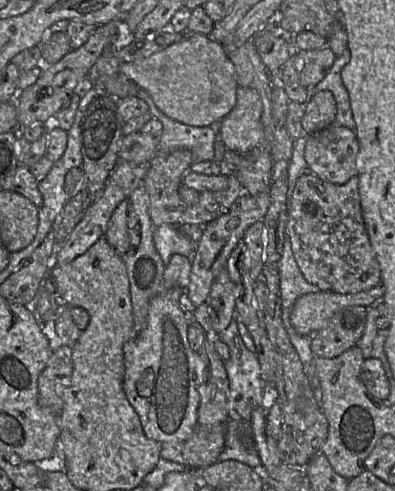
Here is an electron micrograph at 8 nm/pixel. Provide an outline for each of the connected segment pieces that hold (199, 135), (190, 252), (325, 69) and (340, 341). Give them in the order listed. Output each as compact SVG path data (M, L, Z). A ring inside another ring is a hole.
M137 85L135 90L137 96L148 105L150 115L162 124L162 133L158 137L158 153L186 149L192 153L192 163L213 161L214 143L219 135L220 122L208 126L193 126L179 122L161 112L145 90Z
M163 224L154 228L154 245L165 266L174 254L192 260L200 239L201 227L203 226Z
M328 45L323 48L297 51L296 69L305 88L316 86L331 69L336 56Z
M360 305L340 309L329 324L312 336L311 351L315 358L335 358L361 338L367 320L367 308Z

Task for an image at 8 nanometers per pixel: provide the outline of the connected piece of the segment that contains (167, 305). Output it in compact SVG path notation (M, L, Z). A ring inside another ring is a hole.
M185 292L156 295L150 301L146 328L123 347L125 395L138 414L145 435L159 443L185 441L197 427L207 367L203 357L189 344L187 309Z

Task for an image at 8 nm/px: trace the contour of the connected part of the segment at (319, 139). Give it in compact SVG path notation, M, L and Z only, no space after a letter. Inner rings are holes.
M332 124L308 134L304 156L310 172L325 181L342 185L358 175L358 151L355 132Z

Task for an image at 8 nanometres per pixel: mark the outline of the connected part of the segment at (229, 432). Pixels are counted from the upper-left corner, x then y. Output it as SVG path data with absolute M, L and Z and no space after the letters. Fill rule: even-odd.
M230 414L226 422L225 446L218 461L236 460L242 462L255 470L262 469L261 459L258 454L249 453L241 444L238 437L238 428L245 421L238 414Z

